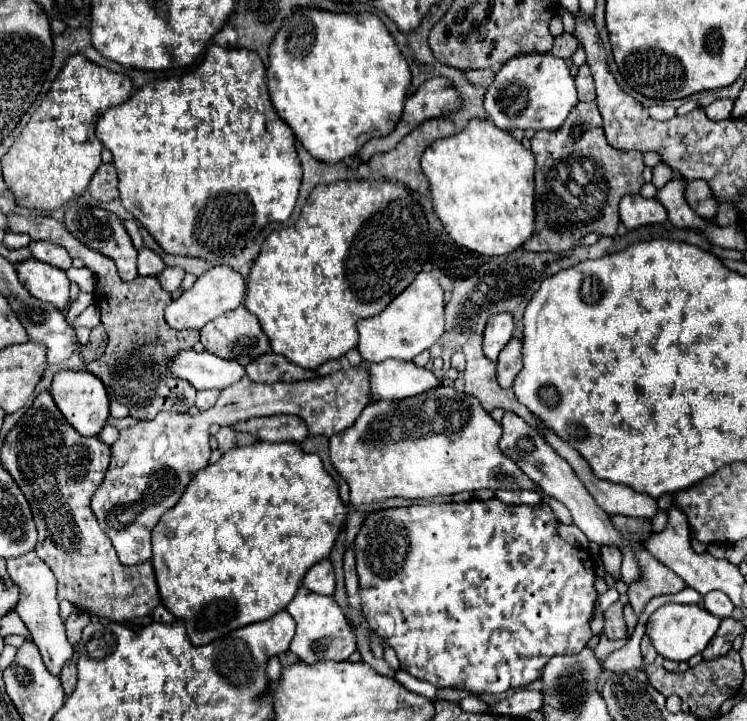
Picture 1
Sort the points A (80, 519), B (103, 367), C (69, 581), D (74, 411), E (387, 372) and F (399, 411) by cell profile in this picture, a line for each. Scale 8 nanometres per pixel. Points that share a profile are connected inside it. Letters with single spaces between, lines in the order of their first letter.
A C
B
D
E
F

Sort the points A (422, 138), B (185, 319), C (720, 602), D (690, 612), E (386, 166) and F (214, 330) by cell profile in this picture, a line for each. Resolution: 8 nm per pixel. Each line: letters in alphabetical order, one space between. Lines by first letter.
A E
B
C
D
F

